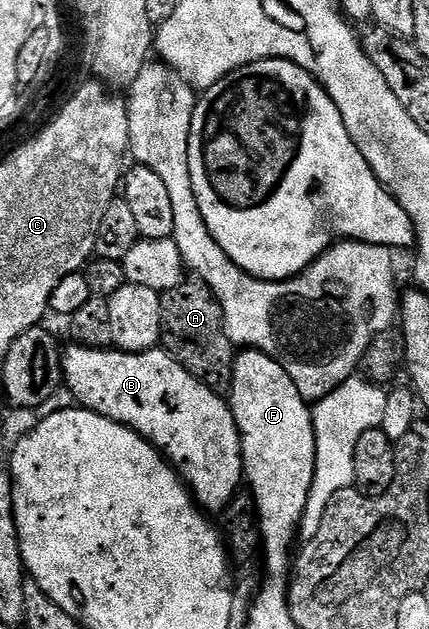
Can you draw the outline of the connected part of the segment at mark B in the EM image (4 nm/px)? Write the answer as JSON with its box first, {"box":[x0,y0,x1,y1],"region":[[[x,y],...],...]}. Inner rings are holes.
{"box":[63,344,245,512],"region":[[[73,344],[73,347],[66,349],[63,354],[65,363],[65,380],[64,385],[69,386],[69,390],[78,398],[80,405],[86,410],[94,410],[96,414],[102,414],[105,418],[110,418],[116,422],[122,422],[123,425],[129,426],[137,434],[142,434],[147,441],[152,442],[174,467],[179,468],[180,477],[183,479],[186,486],[189,487],[198,507],[206,512],[212,510],[224,511],[228,507],[229,502],[237,497],[243,486],[245,478],[245,461],[241,455],[241,433],[237,427],[237,421],[233,415],[233,407],[228,401],[225,402],[218,391],[210,388],[207,383],[202,382],[200,378],[194,376],[182,362],[178,362],[176,357],[168,349],[158,348],[155,350],[144,350],[138,354],[133,354],[129,350],[119,350],[116,348],[98,348],[96,346],[83,346]]]}

